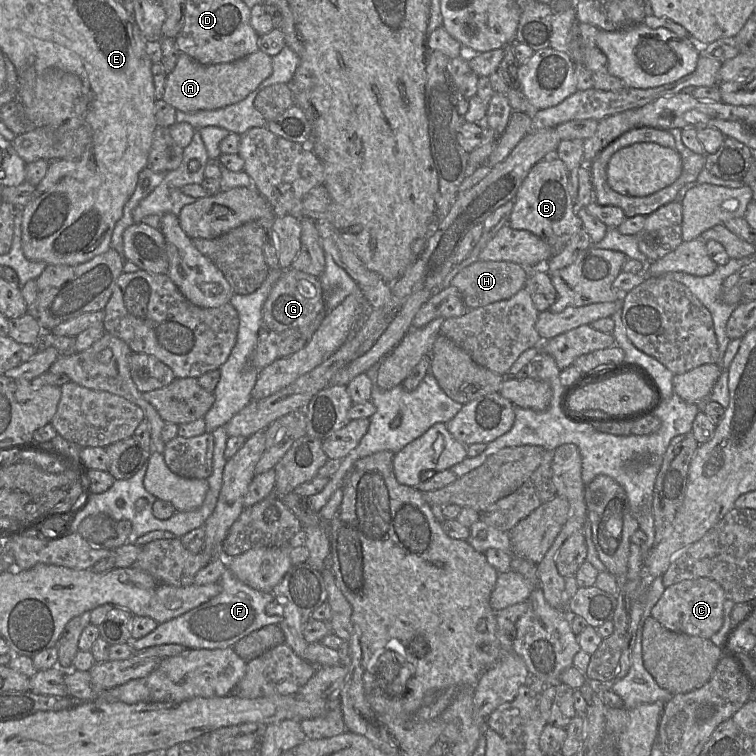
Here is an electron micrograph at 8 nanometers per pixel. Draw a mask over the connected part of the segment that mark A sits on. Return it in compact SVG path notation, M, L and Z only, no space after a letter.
M257 50L233 62L202 65L180 51L175 68L166 77L162 100L176 111L187 113L235 104L245 99L272 74L271 59L271 56Z

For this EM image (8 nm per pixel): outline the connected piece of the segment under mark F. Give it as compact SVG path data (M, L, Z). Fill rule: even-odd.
M227 568L222 574L219 584L220 593L210 601L176 617L167 622L158 624L146 636L131 640L134 651L144 648L179 644L187 649L223 649L232 647L240 639L265 626L278 625L280 615L269 615L266 607L273 601L271 592L260 592L238 580Z

